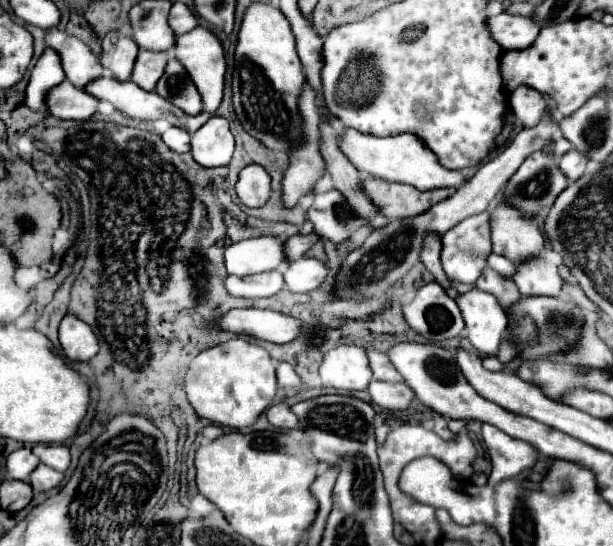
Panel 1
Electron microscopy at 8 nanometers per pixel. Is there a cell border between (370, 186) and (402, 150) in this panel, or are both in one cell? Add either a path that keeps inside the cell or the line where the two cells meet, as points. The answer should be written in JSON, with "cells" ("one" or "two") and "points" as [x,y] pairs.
{"cells":"two","points":[[365,176],[382,178],[384,181],[387,182],[400,182],[401,184],[408,184],[422,191],[434,190],[435,188],[447,188]]}

